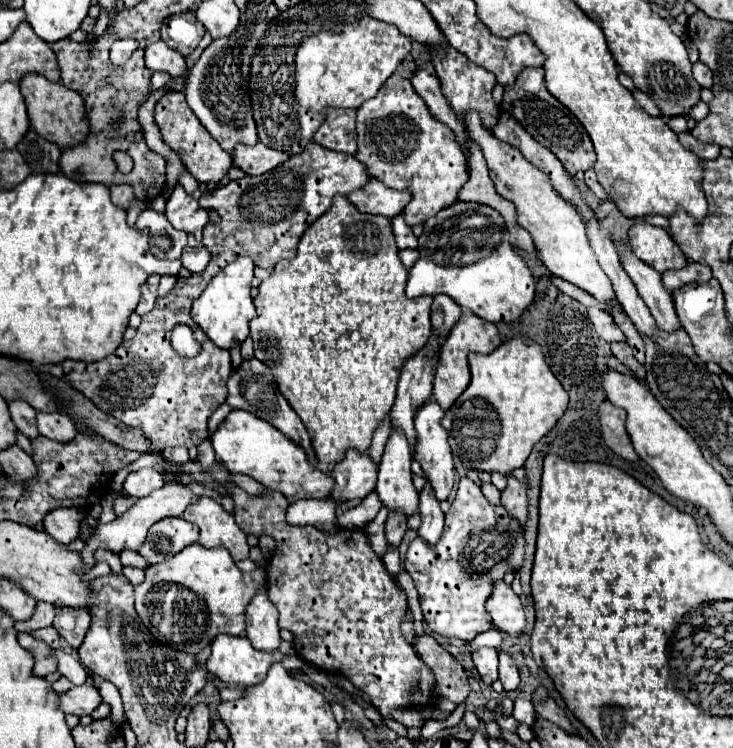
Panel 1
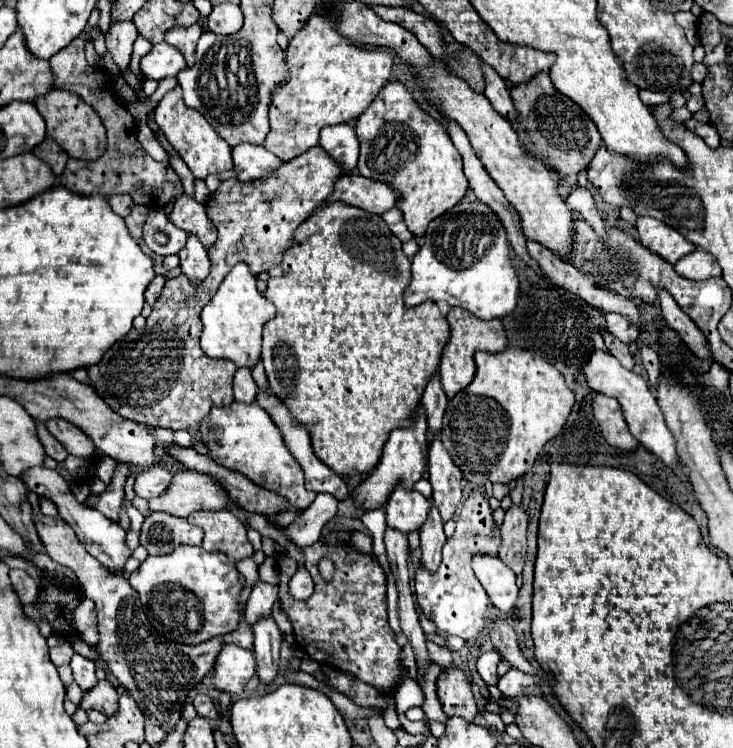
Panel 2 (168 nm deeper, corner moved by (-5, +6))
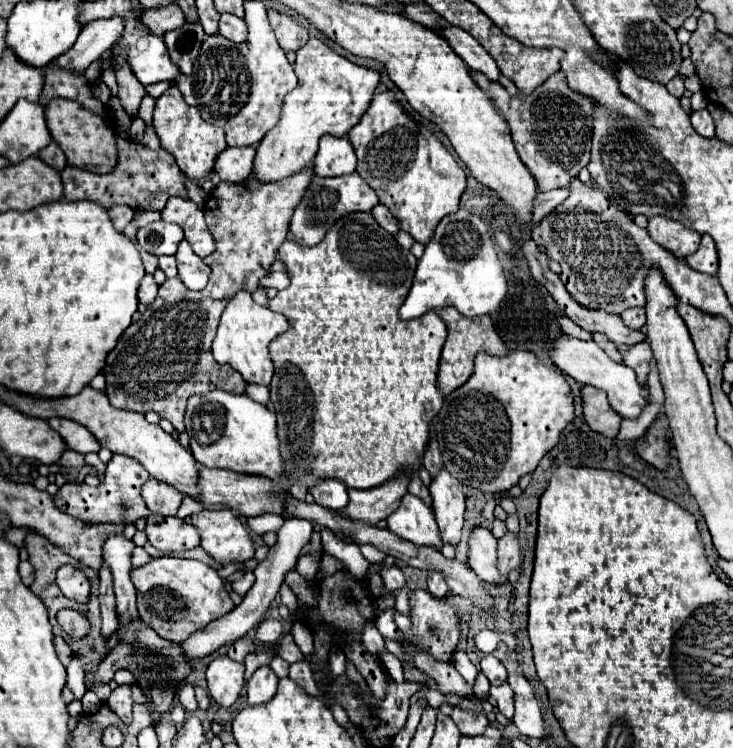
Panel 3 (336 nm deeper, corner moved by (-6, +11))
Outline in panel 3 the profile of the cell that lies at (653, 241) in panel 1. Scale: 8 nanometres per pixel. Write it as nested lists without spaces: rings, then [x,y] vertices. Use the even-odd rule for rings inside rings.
[[[652,217],[648,221],[648,233],[658,245],[662,245],[678,259],[688,257],[700,245],[700,233],[668,217]]]

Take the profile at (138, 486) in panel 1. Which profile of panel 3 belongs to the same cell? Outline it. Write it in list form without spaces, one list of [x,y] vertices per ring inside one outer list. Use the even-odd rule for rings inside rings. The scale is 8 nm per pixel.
[[[152,477],[142,485],[142,497],[144,497],[148,509],[152,513],[160,513],[162,517],[176,515],[180,503],[182,503],[182,495],[172,485],[160,483]]]

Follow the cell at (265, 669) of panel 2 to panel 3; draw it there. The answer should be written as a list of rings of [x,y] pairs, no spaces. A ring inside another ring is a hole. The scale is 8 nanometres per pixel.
[[[260,667],[246,685],[246,703],[248,705],[264,705],[268,699],[276,695],[278,677],[270,667]]]

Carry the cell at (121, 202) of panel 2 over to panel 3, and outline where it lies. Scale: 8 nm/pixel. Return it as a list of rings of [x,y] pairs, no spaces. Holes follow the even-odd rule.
[[[116,205],[116,207],[112,207],[112,209],[108,211],[108,215],[110,215],[116,231],[124,231],[124,227],[132,221],[134,211],[132,211],[130,207],[126,207],[126,205]]]

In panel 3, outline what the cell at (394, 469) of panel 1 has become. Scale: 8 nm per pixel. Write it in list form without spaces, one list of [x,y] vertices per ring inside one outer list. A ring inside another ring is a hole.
[[[414,495],[402,497],[400,507],[388,517],[388,529],[396,533],[400,539],[410,541],[418,547],[442,547],[432,509],[426,507],[424,501]]]

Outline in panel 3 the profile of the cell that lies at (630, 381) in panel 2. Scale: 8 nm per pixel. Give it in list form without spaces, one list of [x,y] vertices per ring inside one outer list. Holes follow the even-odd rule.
[[[568,335],[558,337],[552,347],[550,347],[550,359],[552,363],[564,373],[570,375],[572,379],[576,379],[580,385],[592,385],[598,387],[602,391],[606,391],[608,401],[612,405],[612,409],[626,419],[636,419],[642,411],[642,407],[646,405],[646,397],[642,393],[640,383],[636,381],[636,373],[632,369],[628,369],[622,363],[614,363],[594,341],[580,341]]]

